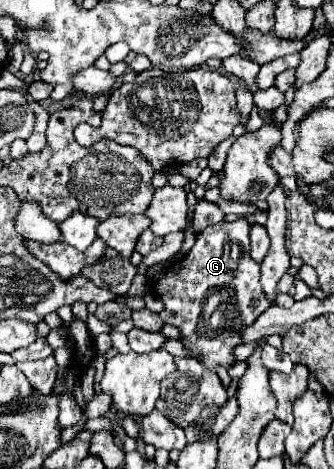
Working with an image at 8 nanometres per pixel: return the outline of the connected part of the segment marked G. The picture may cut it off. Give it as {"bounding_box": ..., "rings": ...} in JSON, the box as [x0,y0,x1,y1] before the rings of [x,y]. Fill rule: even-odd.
{"bounding_box":[155,219,269,367],"rings":[[[237,219],[233,223],[221,221],[217,225],[205,227],[197,233],[197,241],[183,261],[173,263],[165,275],[155,283],[155,291],[165,303],[161,311],[161,319],[169,325],[177,325],[185,335],[183,345],[199,353],[199,361],[205,367],[231,367],[235,363],[233,349],[241,343],[239,329],[251,325],[269,305],[267,297],[263,297],[263,289],[259,285],[259,263],[249,255],[249,221]],[[223,289],[231,289],[233,307],[237,313],[237,331],[231,329],[211,329],[203,327],[203,305],[209,293],[217,293]]]}

